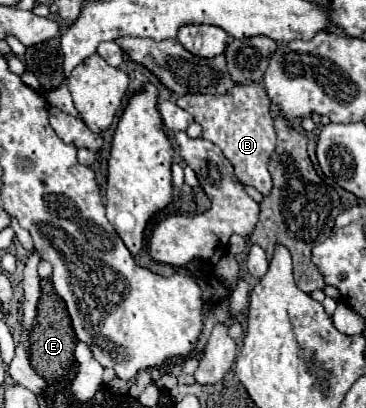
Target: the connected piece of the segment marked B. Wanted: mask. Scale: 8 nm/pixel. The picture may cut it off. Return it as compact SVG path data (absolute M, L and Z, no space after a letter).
M260 83L234 85L224 95L182 95L176 103L202 125L202 137L222 149L226 159L234 165L240 183L258 189L262 195L270 193L272 177L268 173L268 159L276 147L276 133L270 117L270 99Z

